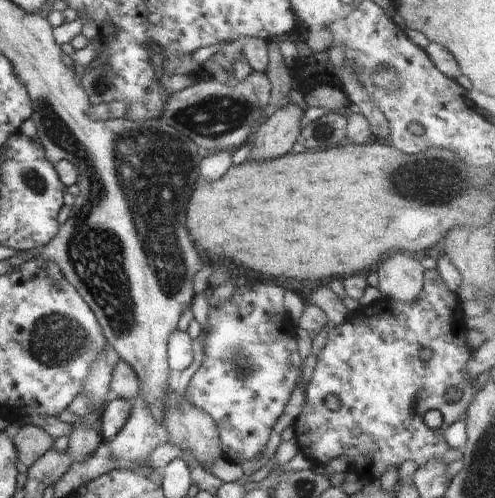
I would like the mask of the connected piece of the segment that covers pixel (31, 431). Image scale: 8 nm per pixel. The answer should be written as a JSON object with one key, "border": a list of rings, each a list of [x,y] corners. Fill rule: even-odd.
{"border":[[[25,424],[13,434],[13,441],[18,451],[19,464],[25,469],[48,452],[55,440],[42,427]]]}

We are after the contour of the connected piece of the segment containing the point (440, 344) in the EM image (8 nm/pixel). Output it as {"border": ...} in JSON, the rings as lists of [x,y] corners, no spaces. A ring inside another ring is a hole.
{"border":[[[437,268],[424,270],[423,277],[424,280],[422,290],[413,301],[410,301],[409,303],[404,301],[401,303],[400,301],[395,301],[390,297],[382,296],[380,300],[372,304],[372,306],[360,307],[357,312],[348,317],[344,322],[342,322],[342,324],[336,325],[334,328],[328,331],[327,342],[317,355],[313,370],[314,374],[312,374],[310,382],[308,382],[308,384],[305,386],[306,402],[304,408],[292,426],[295,430],[294,442],[298,447],[298,450],[302,450],[302,452],[308,456],[313,467],[324,466],[333,458],[338,458],[338,456],[348,456],[348,458],[351,458],[352,460],[349,470],[356,472],[356,474],[358,474],[358,476],[360,476],[360,478],[364,479],[366,482],[372,482],[376,479],[380,480],[380,477],[388,469],[390,469],[391,466],[394,466],[394,464],[401,465],[402,463],[406,462],[406,460],[414,460],[414,462],[417,462],[418,467],[421,467],[434,459],[437,461],[444,461],[446,464],[450,464],[451,462],[462,458],[462,451],[460,452],[460,450],[457,448],[450,447],[450,445],[448,445],[444,438],[444,432],[467,411],[467,406],[472,400],[472,397],[475,395],[473,389],[471,388],[472,384],[465,381],[463,377],[464,367],[469,361],[472,353],[468,349],[466,343],[468,326],[460,306],[462,300],[458,298],[456,292],[452,292],[450,289],[448,289],[448,287],[446,287],[446,283],[442,281],[442,277],[440,277],[440,273],[438,273]],[[426,348],[430,350],[430,358],[422,358],[420,355],[422,354],[422,350],[426,350]],[[454,386],[456,386],[458,390],[461,390],[462,394],[460,394],[460,398],[458,398],[458,400],[454,400],[454,402],[447,402],[445,397],[446,392],[448,392],[450,388],[454,388]],[[327,394],[335,394],[340,398],[342,405],[340,406],[339,410],[332,411],[326,408]],[[430,409],[438,410],[438,412],[440,412],[440,414],[443,416],[443,423],[439,428],[430,429],[424,423],[424,414],[426,414],[426,412],[428,412]]]}

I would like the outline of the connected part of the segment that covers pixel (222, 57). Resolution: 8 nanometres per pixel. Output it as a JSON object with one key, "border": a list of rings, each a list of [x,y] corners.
{"border":[[[240,37],[224,44],[213,55],[213,60],[226,72],[226,69],[230,69],[232,73],[236,60],[246,60],[253,70],[264,73],[269,61],[267,41],[254,37]]]}

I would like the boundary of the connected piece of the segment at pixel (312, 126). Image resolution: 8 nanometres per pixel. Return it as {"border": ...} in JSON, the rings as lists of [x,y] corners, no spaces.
{"border":[[[332,112],[305,126],[291,153],[315,152],[337,146],[346,140],[347,116]]]}

